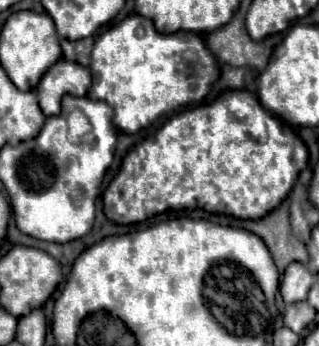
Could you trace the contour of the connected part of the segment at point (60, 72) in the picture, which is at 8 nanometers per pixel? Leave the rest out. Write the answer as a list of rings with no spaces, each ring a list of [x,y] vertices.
[[[58,60],[36,88],[40,108],[46,116],[60,114],[60,100],[64,94],[86,96],[90,88],[90,70],[68,60]]]

